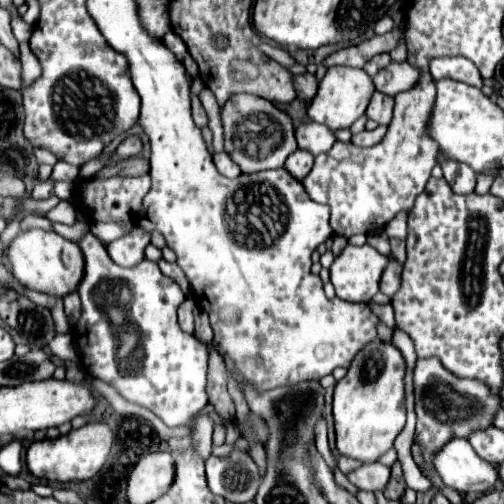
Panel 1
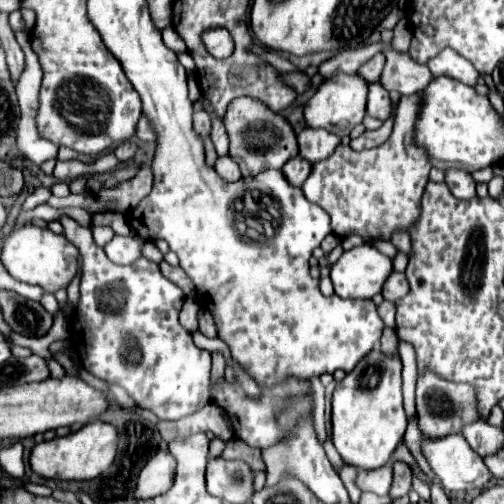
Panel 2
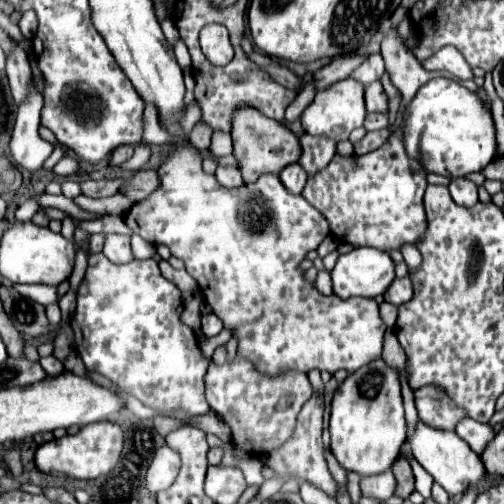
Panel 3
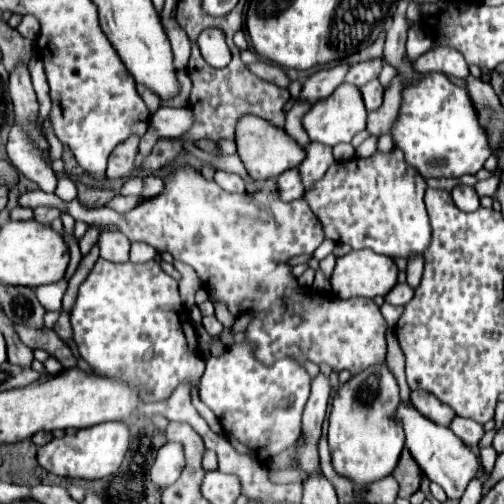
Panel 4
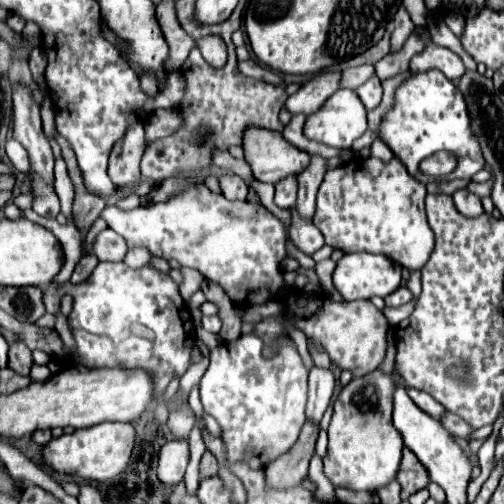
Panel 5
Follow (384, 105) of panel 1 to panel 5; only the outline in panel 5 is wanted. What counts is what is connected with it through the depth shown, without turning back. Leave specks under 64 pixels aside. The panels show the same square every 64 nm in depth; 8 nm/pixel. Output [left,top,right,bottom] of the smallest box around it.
[356,74,382,110]

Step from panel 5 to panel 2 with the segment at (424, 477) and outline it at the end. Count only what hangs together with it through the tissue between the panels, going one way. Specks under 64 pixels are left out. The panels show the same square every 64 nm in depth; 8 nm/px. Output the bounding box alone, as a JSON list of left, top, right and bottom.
[390,462,412,498]

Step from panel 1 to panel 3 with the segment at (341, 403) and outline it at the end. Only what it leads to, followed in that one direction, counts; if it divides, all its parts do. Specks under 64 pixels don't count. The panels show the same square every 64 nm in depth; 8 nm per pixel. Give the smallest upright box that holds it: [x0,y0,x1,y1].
[330,360,406,476]

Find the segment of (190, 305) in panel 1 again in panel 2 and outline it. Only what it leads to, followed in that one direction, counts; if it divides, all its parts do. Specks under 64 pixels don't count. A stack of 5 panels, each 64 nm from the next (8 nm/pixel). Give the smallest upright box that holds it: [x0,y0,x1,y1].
[180,298,198,332]

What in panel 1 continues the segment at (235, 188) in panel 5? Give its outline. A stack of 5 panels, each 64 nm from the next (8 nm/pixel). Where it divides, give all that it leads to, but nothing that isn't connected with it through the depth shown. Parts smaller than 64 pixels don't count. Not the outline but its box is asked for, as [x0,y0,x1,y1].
[214,152,242,178]

